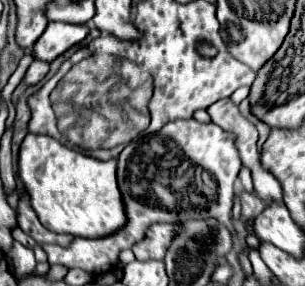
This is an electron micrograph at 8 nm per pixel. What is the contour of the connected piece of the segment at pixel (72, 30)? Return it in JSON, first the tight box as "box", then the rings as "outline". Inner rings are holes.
{"box":[32,23,88,61],"outline":[[[48,23],[42,37],[32,47],[32,57],[38,61],[54,61],[58,55],[68,51],[72,45],[80,43],[88,35],[86,25],[68,23]]]}

